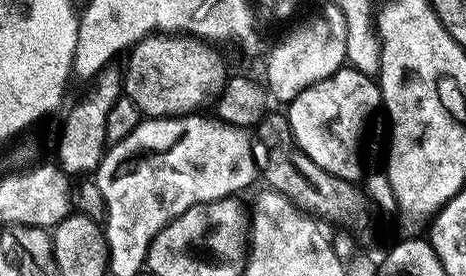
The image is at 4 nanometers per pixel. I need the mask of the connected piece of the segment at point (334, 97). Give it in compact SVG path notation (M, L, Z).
M344 65L336 73L304 88L288 104L290 134L298 148L320 169L332 173L337 179L363 178L362 134L374 110L379 110L382 88L371 76L360 73L355 67Z

